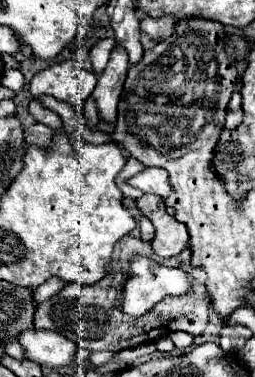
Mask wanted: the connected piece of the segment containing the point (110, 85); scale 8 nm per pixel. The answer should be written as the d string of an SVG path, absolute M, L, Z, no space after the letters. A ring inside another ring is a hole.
M115 46L111 52L111 60L103 74L97 78L97 86L93 90L93 98L99 108L99 116L105 122L115 122L117 118L117 104L123 92L123 84L129 70L129 56L125 48Z

